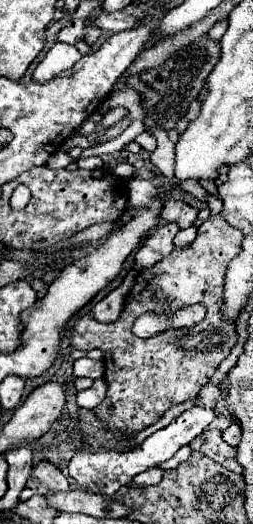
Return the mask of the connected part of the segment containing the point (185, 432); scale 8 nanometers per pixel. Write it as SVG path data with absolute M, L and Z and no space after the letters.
M193 407L189 411L185 411L183 415L179 415L169 427L153 433L151 437L147 437L139 447L135 447L133 451L127 453L117 453L117 451L103 451L103 453L75 453L69 461L69 475L77 481L83 489L91 491L91 493L101 493L101 495L113 495L117 493L123 485L129 485L131 479L151 467L155 467L157 463L163 463L167 459L171 459L183 445L189 445L197 435L201 435L209 423L213 421L215 413L213 409L199 409Z

